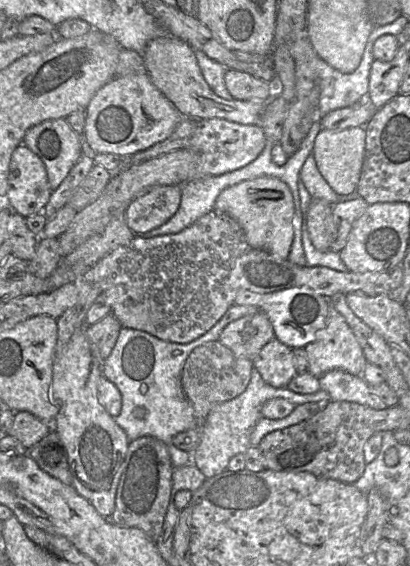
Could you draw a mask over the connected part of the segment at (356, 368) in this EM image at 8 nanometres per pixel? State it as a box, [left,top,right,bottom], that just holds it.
[305,303,367,378]

